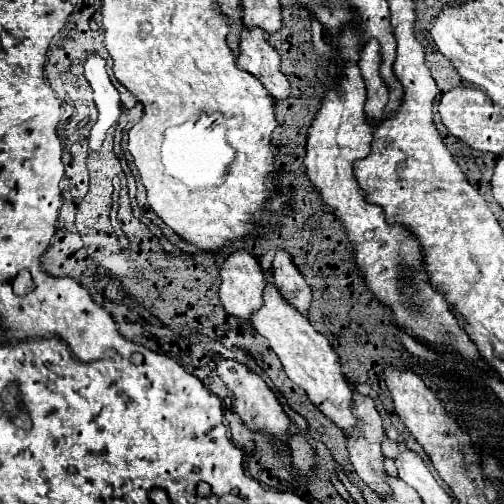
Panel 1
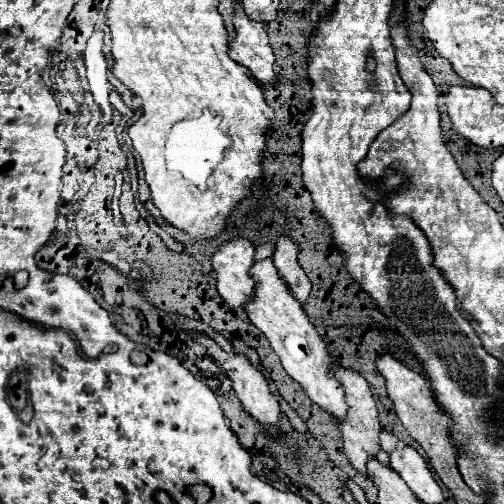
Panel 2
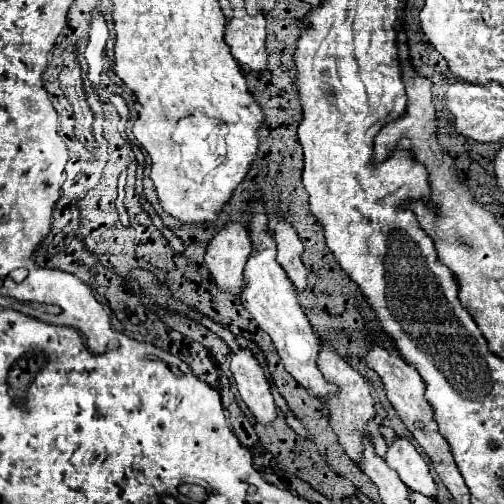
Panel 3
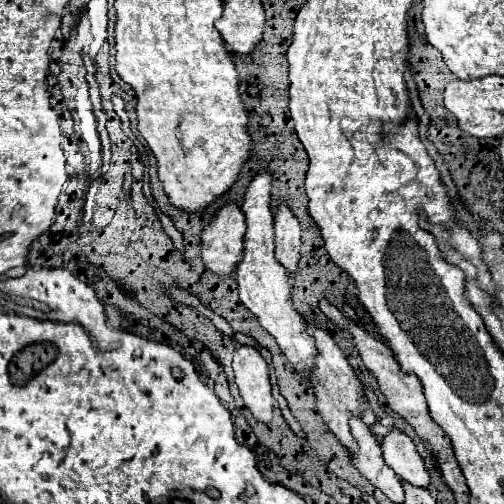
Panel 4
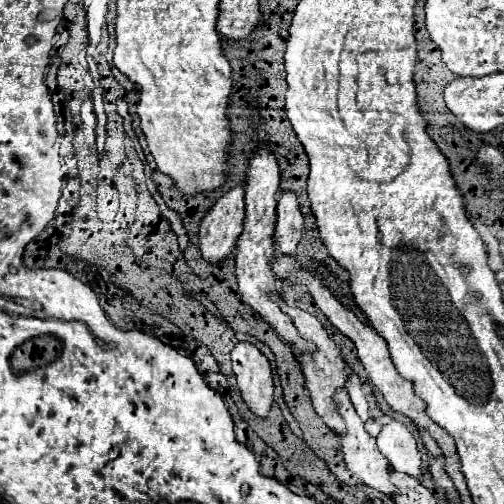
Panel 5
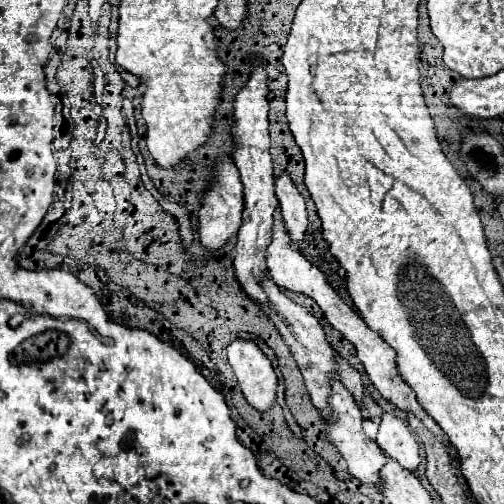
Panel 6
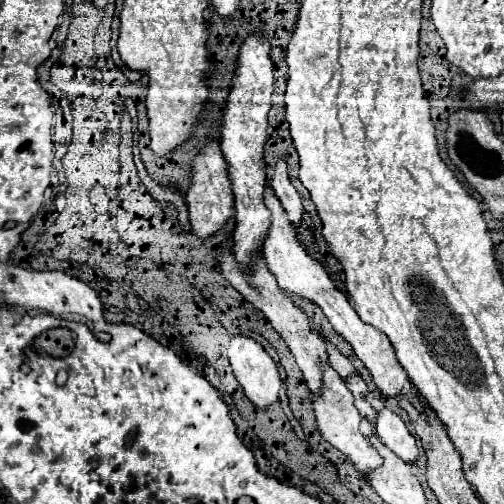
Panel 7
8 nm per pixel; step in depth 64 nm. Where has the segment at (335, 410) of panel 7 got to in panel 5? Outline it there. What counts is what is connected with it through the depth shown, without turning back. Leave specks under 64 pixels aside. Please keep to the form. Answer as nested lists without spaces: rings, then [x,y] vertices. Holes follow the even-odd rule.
[[[336,390],[336,408],[338,408],[340,416],[342,416],[344,422],[346,422],[346,430],[344,430],[342,434],[338,434],[338,438],[340,438],[340,448],[342,448],[342,454],[344,454],[344,460],[346,460],[348,470],[350,470],[354,476],[358,476],[366,486],[376,488],[376,490],[380,490],[380,492],[384,492],[384,494],[390,496],[392,492],[396,492],[396,488],[394,488],[394,484],[388,480],[388,460],[384,460],[382,452],[380,452],[378,446],[376,446],[376,440],[374,440],[370,434],[366,434],[364,422],[362,422],[360,416],[356,414],[356,408],[354,408],[354,404],[350,402],[350,396],[348,396],[346,390]]]

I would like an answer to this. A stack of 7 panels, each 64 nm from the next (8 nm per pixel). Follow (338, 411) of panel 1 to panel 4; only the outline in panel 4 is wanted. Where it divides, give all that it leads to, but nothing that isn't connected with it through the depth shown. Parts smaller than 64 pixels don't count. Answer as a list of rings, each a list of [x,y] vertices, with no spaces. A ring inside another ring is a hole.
[[[262,166],[254,174],[242,204],[248,230],[244,234],[242,260],[236,266],[238,294],[240,294],[240,302],[258,318],[264,330],[268,330],[276,338],[280,350],[288,356],[288,360],[298,370],[298,374],[302,378],[308,378],[316,358],[316,344],[312,336],[304,332],[302,316],[290,306],[288,274],[286,274],[286,268],[274,256],[274,214],[270,208],[270,200],[272,200],[270,194],[272,194],[272,172],[268,170],[268,166]]]

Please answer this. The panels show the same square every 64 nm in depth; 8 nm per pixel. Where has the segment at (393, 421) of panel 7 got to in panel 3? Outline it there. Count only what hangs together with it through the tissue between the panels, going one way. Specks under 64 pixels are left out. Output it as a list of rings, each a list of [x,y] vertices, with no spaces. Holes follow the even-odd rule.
[[[396,438],[388,452],[386,452],[386,464],[398,472],[400,480],[416,492],[422,492],[426,496],[436,496],[436,484],[430,476],[426,460],[420,456],[420,452],[406,440]]]

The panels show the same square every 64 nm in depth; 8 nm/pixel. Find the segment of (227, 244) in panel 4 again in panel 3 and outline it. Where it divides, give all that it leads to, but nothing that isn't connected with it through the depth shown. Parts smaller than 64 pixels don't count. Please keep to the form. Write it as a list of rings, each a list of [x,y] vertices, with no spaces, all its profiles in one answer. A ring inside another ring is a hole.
[[[230,220],[208,242],[204,262],[216,284],[228,294],[238,296],[244,286],[242,270],[248,256],[250,256],[248,230],[240,222]]]

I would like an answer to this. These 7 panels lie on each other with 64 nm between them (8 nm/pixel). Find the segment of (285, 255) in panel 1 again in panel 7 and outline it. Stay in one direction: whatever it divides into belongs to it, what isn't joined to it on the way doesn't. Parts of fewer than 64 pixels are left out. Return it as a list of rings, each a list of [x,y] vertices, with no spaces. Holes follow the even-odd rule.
[[[278,160],[276,162],[276,170],[274,170],[274,178],[272,178],[272,188],[274,188],[274,194],[278,196],[278,200],[282,202],[290,222],[294,226],[300,224],[302,220],[302,200],[300,200],[300,194],[296,192],[296,188],[292,186],[290,178],[288,178],[288,170],[286,170],[286,162],[284,160]]]

